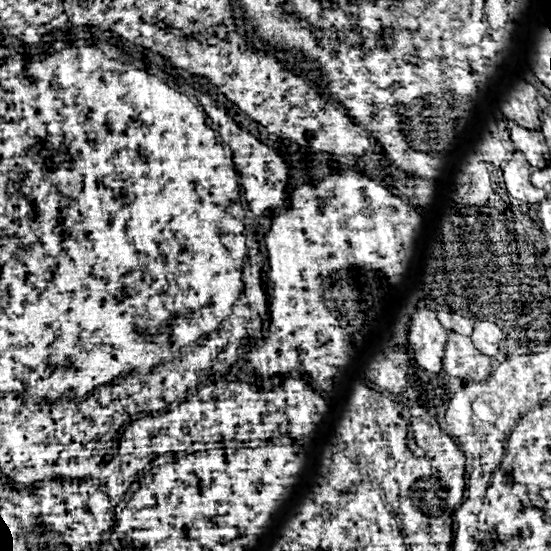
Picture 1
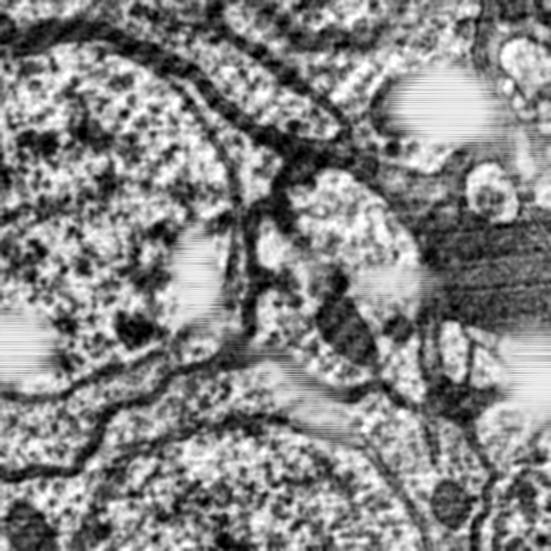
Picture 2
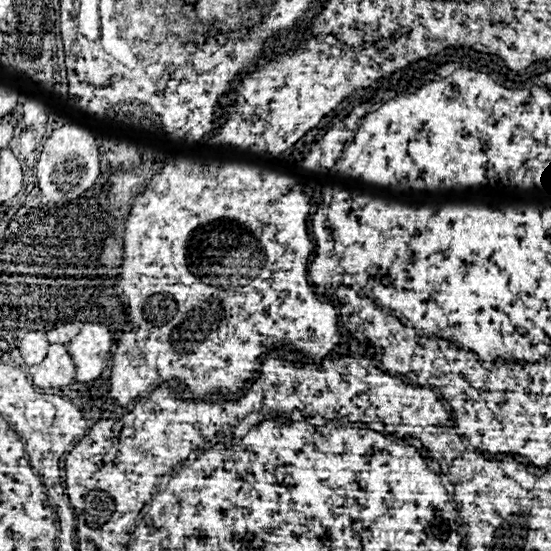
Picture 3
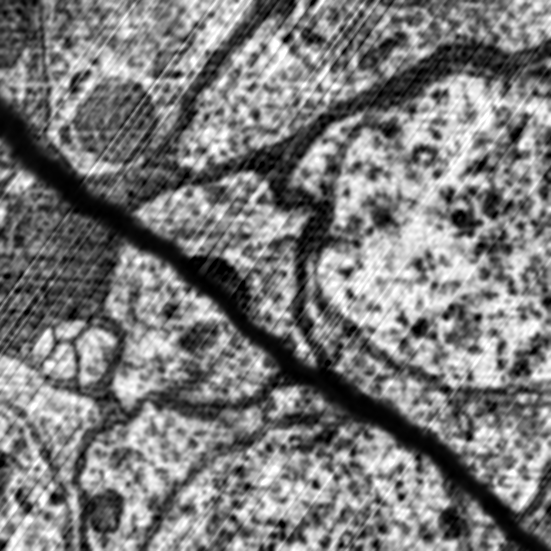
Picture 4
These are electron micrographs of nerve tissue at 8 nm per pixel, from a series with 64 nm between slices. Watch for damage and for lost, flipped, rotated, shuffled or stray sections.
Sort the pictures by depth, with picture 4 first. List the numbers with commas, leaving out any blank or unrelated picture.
4, 3, 1, 2

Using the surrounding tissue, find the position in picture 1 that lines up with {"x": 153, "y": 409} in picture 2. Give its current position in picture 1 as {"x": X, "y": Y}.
{"x": 170, "y": 419}

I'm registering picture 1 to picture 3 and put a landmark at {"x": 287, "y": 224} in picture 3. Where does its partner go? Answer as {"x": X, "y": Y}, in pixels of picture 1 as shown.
{"x": 288, "y": 259}

